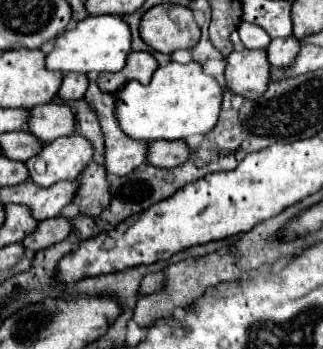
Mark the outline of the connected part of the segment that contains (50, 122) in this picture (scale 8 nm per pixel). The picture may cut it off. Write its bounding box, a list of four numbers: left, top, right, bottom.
[26,104,74,144]

